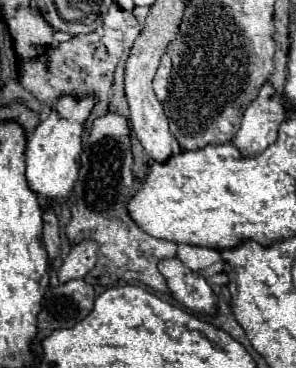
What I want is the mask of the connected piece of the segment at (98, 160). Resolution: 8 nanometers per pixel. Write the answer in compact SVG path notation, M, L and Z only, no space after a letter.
M106 113L92 123L88 143L80 155L80 175L74 187L72 221L66 227L66 235L72 243L82 239L98 241L98 263L84 277L90 285L114 285L118 281L140 281L155 292L170 294L166 279L158 271L158 261L176 257L178 245L174 241L156 239L142 231L128 213L128 201L134 197L138 181L132 173L132 151L128 119L118 113Z

